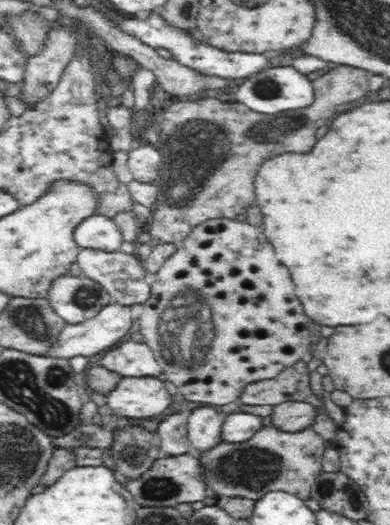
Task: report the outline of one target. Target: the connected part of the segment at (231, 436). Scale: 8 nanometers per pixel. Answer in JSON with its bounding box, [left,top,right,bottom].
[222,413,264,443]

